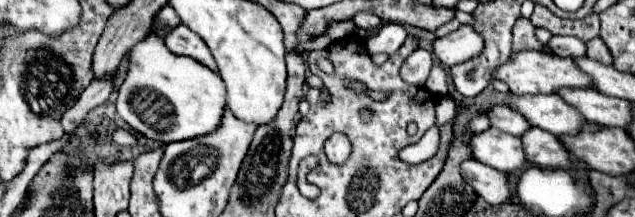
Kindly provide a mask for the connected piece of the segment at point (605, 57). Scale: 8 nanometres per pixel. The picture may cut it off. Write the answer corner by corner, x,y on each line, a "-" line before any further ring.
597,36
593,38
591,42
587,42
587,56
593,58
593,60
599,60
601,64
611,64
613,58
611,58
611,52
607,50
605,42

